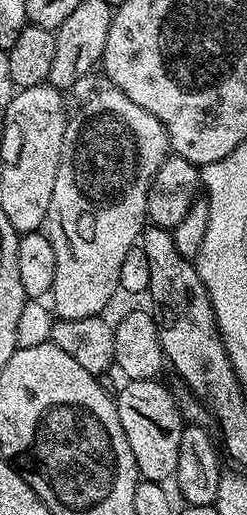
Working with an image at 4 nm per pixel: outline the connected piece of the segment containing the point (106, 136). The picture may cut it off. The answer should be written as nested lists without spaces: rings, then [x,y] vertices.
[[[101,87],[89,101],[86,101],[77,110],[79,110],[78,113],[74,117],[72,114],[65,123],[63,147],[55,175],[55,187],[51,191],[51,203],[44,224],[51,247],[55,247],[55,283],[51,290],[51,298],[53,297],[51,309],[63,321],[67,319],[87,319],[104,314],[106,312],[104,309],[108,307],[109,300],[115,295],[118,296],[119,271],[123,267],[123,259],[127,259],[129,252],[138,244],[141,230],[146,228],[147,225],[149,188],[153,186],[153,180],[159,171],[159,167],[171,153],[169,136],[163,127],[163,123],[159,123],[159,119],[155,119],[155,115],[151,115],[151,111],[143,111],[143,107],[139,107],[139,103],[131,103],[131,99],[127,99],[127,95],[123,95],[118,89]]]

